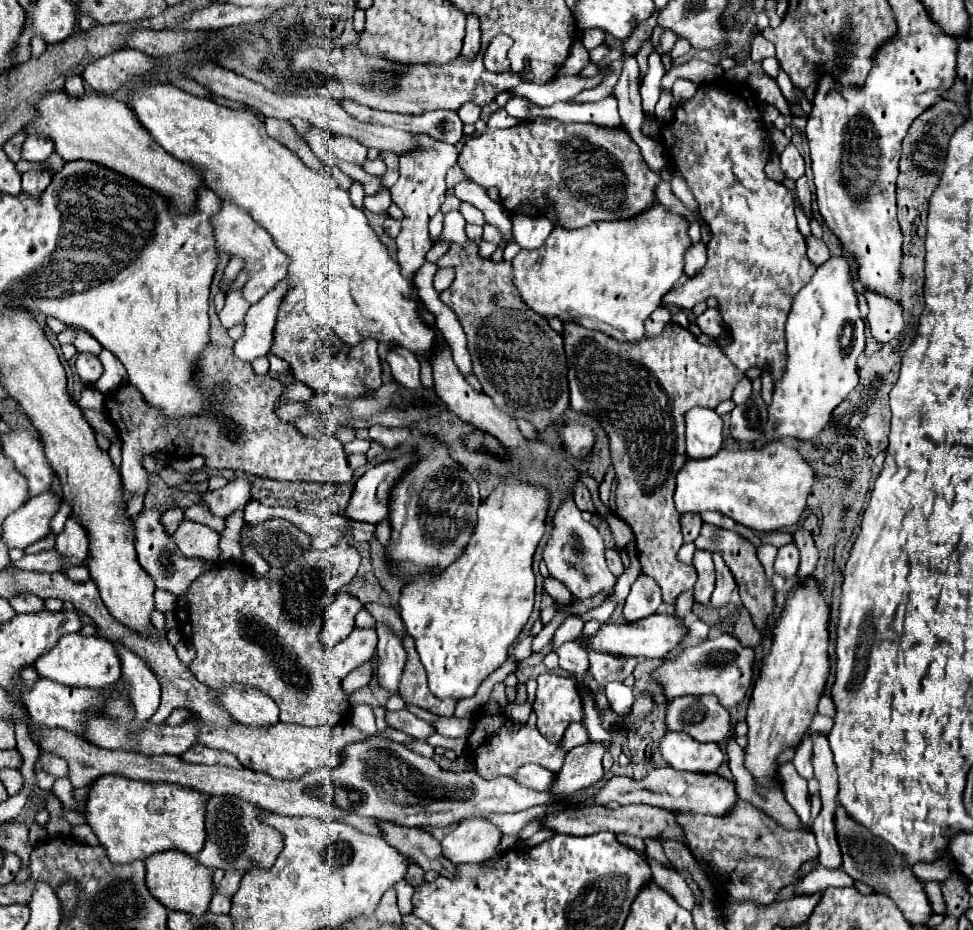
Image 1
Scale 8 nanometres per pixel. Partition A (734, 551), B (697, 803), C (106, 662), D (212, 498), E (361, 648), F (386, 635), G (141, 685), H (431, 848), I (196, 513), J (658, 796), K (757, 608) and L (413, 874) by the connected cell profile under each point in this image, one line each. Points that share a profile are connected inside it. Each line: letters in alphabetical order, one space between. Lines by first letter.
A K
B J
C
D
E
F
G
H
I
L

